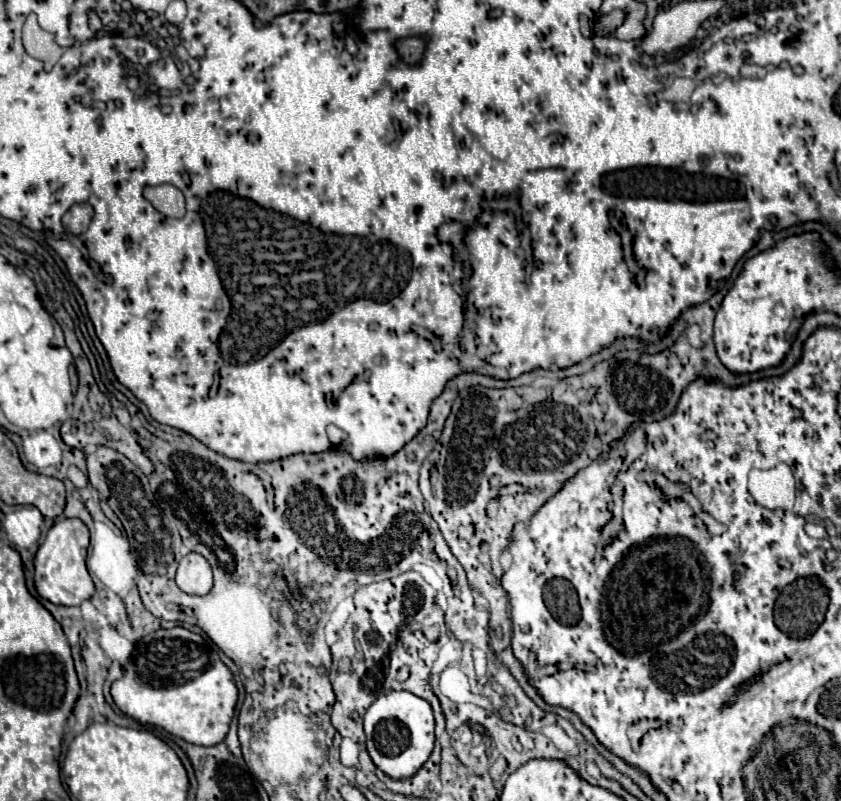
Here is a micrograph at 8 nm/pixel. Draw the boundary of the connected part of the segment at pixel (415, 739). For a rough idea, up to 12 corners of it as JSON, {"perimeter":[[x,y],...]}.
{"perimeter":[[406,690],[364,714],[366,748],[390,778],[416,774],[434,748],[430,704]]}

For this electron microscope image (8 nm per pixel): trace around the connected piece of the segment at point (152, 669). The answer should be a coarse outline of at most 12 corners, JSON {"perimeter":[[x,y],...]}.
{"perimeter":[[200,634],[144,636],[114,704],[198,746],[228,734],[238,688]]}

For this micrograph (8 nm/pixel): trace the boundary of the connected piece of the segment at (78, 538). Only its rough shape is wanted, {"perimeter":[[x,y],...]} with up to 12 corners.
{"perimeter":[[58,520],[38,548],[36,590],[80,606],[94,594],[86,570],[90,532]]}

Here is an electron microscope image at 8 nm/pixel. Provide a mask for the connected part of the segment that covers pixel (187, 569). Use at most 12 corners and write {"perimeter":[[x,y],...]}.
{"perimeter":[[200,554],[180,560],[176,584],[204,596],[212,588],[210,564]]}

